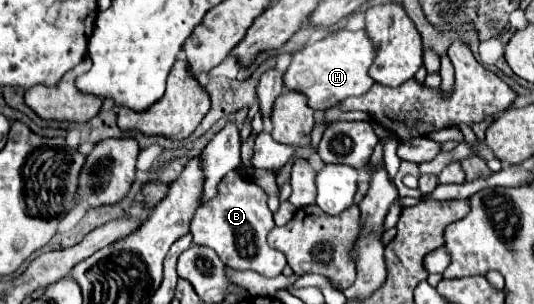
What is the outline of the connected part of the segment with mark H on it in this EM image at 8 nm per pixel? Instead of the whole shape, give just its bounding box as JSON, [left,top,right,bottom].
[283,30,375,110]

